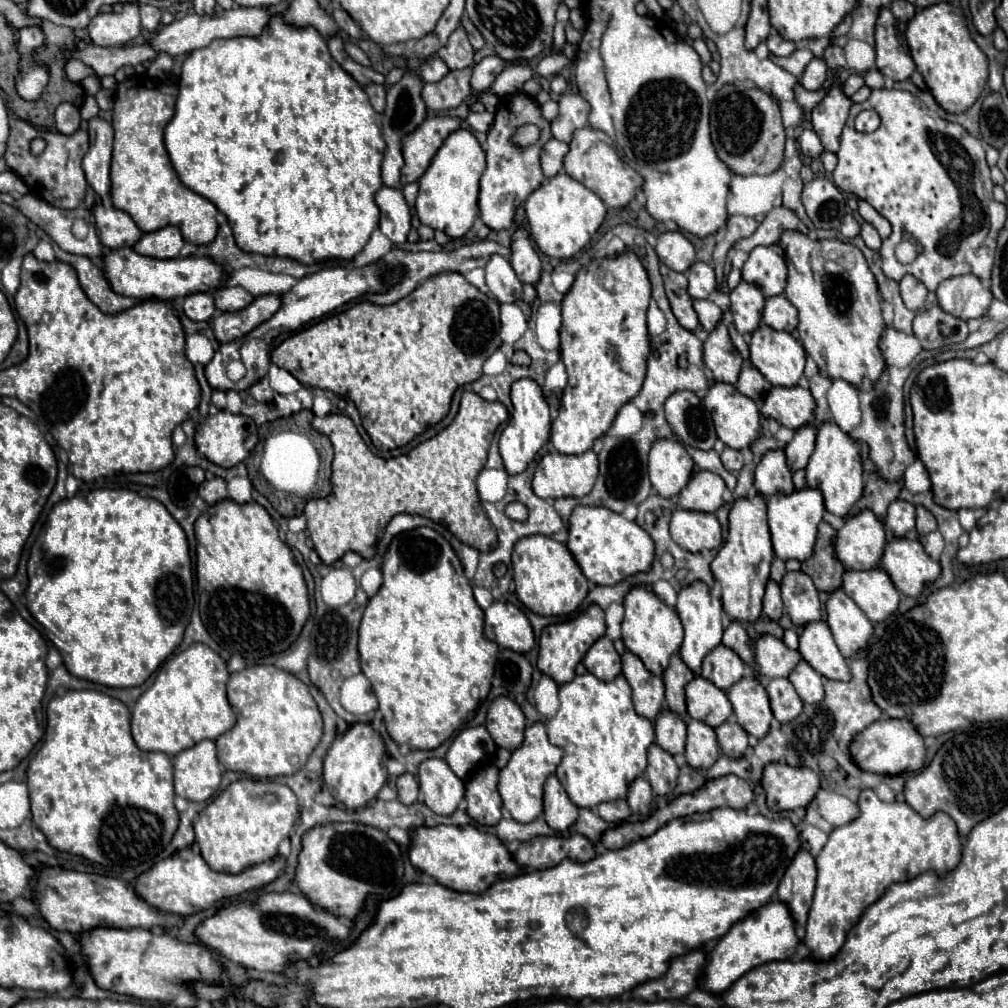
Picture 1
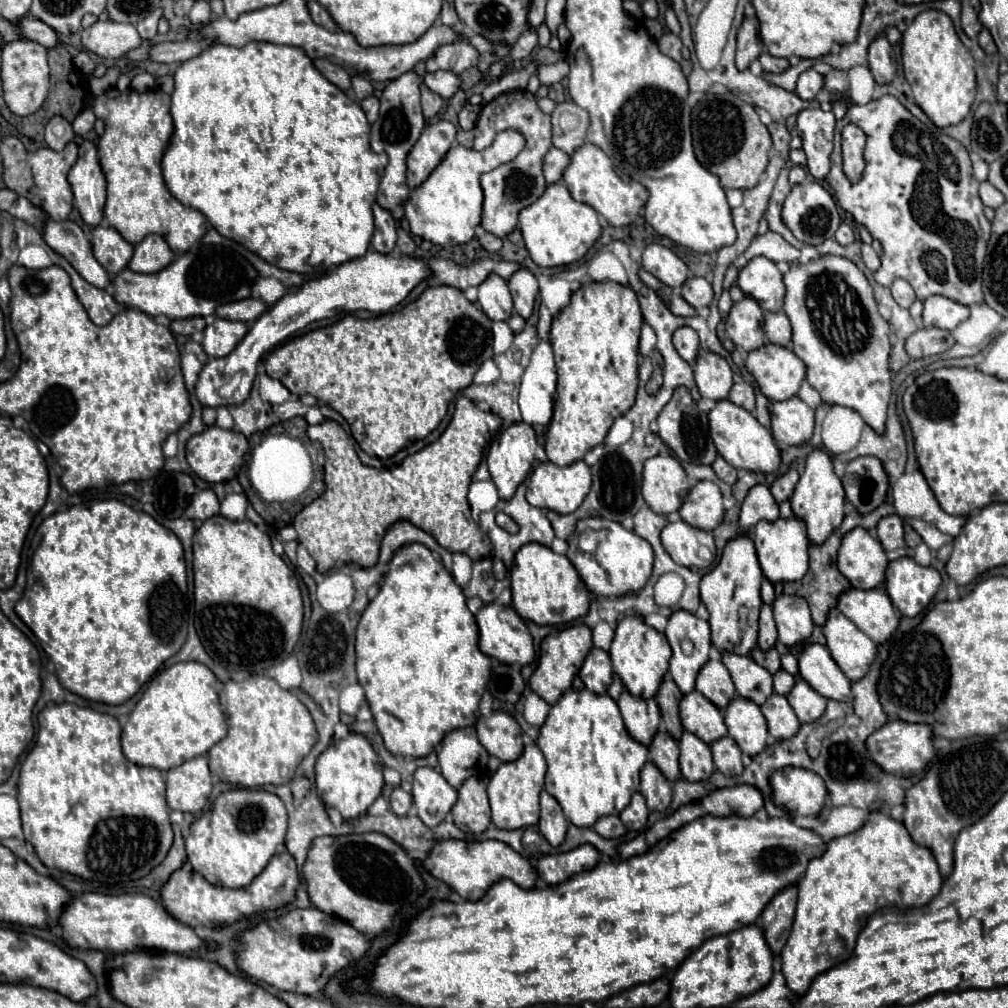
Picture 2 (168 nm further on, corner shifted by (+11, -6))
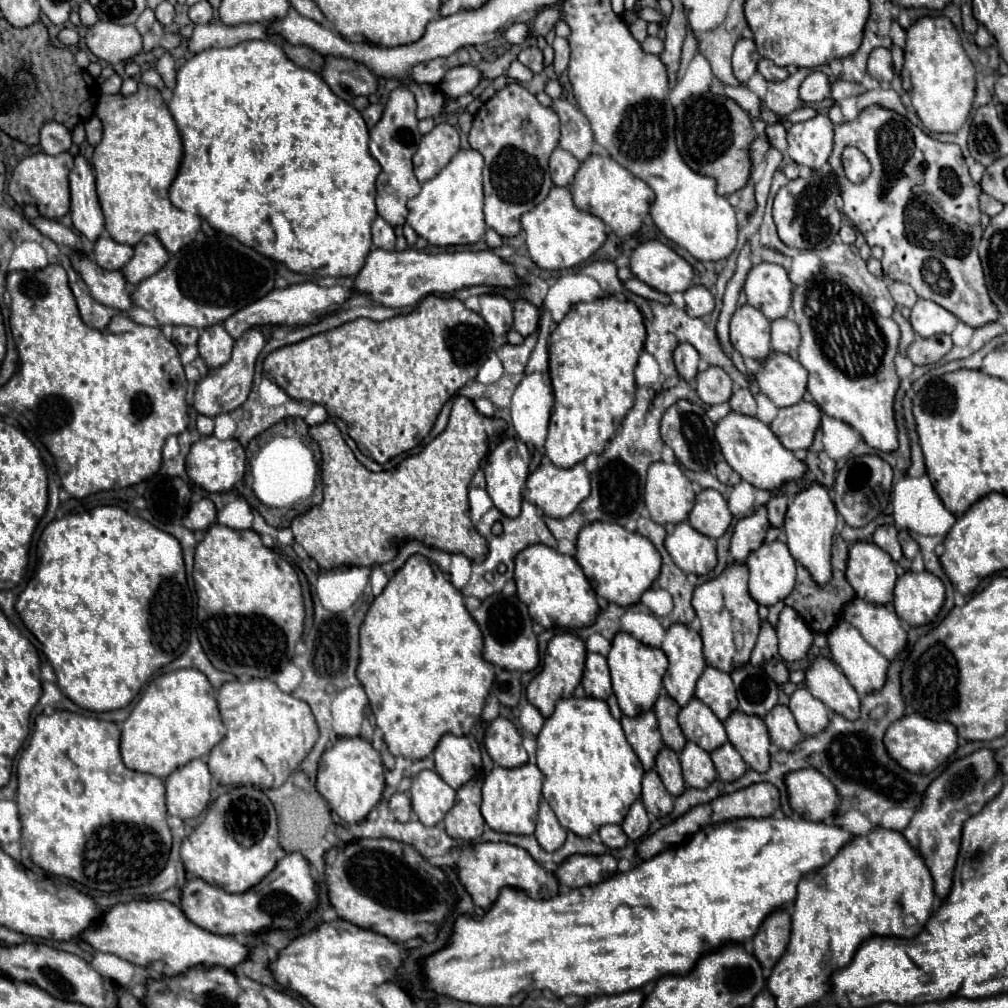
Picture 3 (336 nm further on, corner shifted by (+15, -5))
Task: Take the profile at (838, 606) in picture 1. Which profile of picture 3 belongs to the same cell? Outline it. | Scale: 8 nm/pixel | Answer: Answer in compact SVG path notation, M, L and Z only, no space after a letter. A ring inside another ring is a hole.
M841 618L829 632L827 632L827 642L829 642L829 650L831 650L831 658L835 660L835 664L843 670L843 674L847 676L847 680L851 682L851 686L857 690L859 696L869 694L869 690L879 690L881 682L885 682L885 670L889 666L889 660L879 654L861 634L855 626L851 626L845 618Z

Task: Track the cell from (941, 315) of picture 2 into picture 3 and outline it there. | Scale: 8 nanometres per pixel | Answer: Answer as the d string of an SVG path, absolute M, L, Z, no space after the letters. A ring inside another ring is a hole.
M919 300L913 306L909 320L913 330L923 338L933 334L951 334L959 322L959 318L953 312L945 310L933 300Z

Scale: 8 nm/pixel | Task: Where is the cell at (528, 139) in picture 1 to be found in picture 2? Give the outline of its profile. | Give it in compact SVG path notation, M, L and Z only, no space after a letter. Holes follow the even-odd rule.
M503 131L495 137L493 145L475 151L461 145L449 149L441 165L429 175L429 179L419 185L409 203L405 205L405 217L409 221L411 233L419 235L435 245L461 245L469 243L475 237L475 229L481 223L481 207L483 207L483 189L481 175L493 171L501 163L507 163L517 157L523 149L525 139L519 131Z

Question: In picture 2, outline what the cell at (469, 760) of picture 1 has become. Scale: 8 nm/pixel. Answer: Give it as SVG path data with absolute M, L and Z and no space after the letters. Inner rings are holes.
M475 727L455 729L445 735L443 743L437 749L439 755L439 769L447 783L455 789L473 775L477 775L479 759L483 753L483 745L477 739Z

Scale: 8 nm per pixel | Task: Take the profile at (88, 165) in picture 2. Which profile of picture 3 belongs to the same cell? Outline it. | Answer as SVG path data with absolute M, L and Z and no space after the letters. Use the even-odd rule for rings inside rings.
M77 154L73 170L69 174L71 184L71 218L73 226L87 236L91 242L95 242L103 232L103 212L97 200L95 190L95 176L91 170L91 164L85 160L85 156Z

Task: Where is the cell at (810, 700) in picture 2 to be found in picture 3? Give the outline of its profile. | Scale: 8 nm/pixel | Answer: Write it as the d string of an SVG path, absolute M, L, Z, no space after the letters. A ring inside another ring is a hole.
M799 686L791 694L789 710L793 712L797 726L803 734L819 734L829 724L829 710L827 706L817 700L805 686Z

